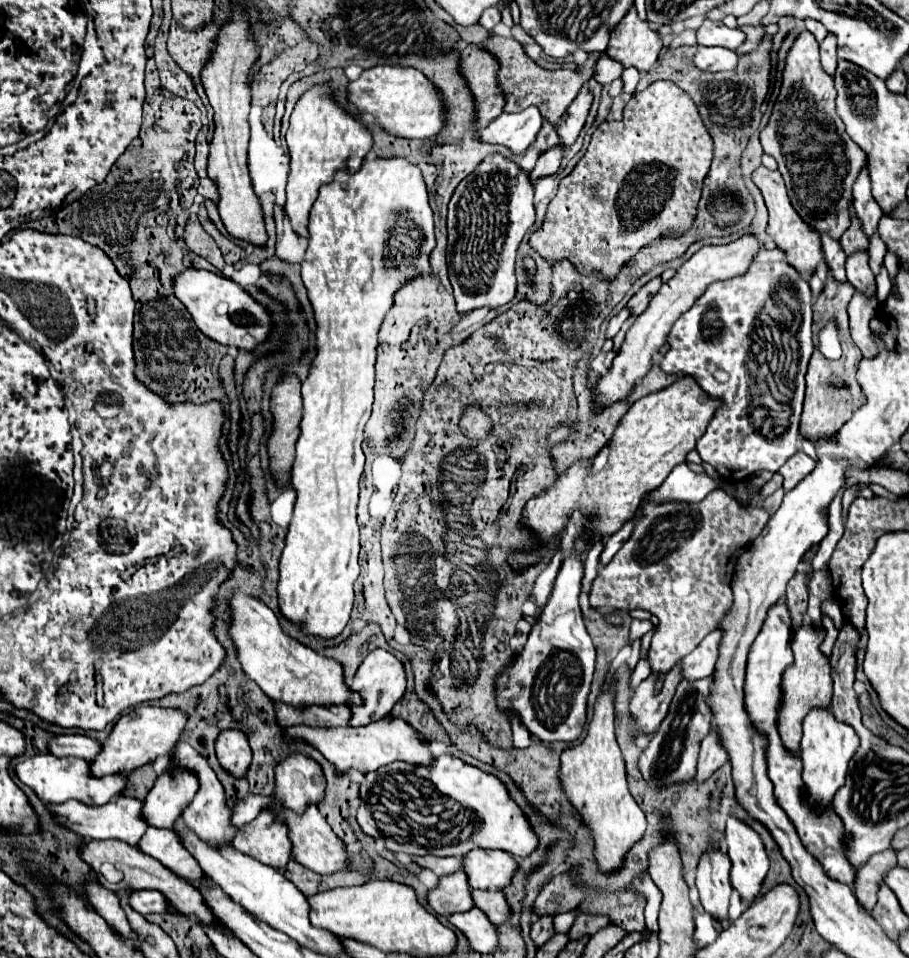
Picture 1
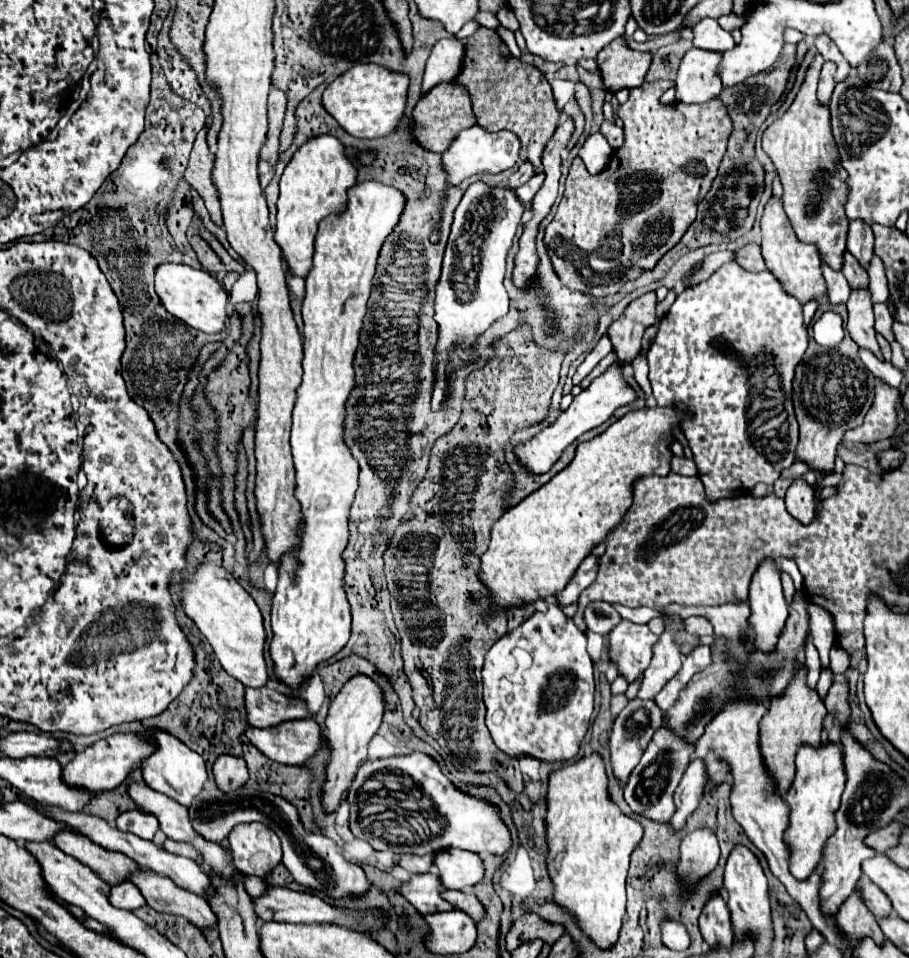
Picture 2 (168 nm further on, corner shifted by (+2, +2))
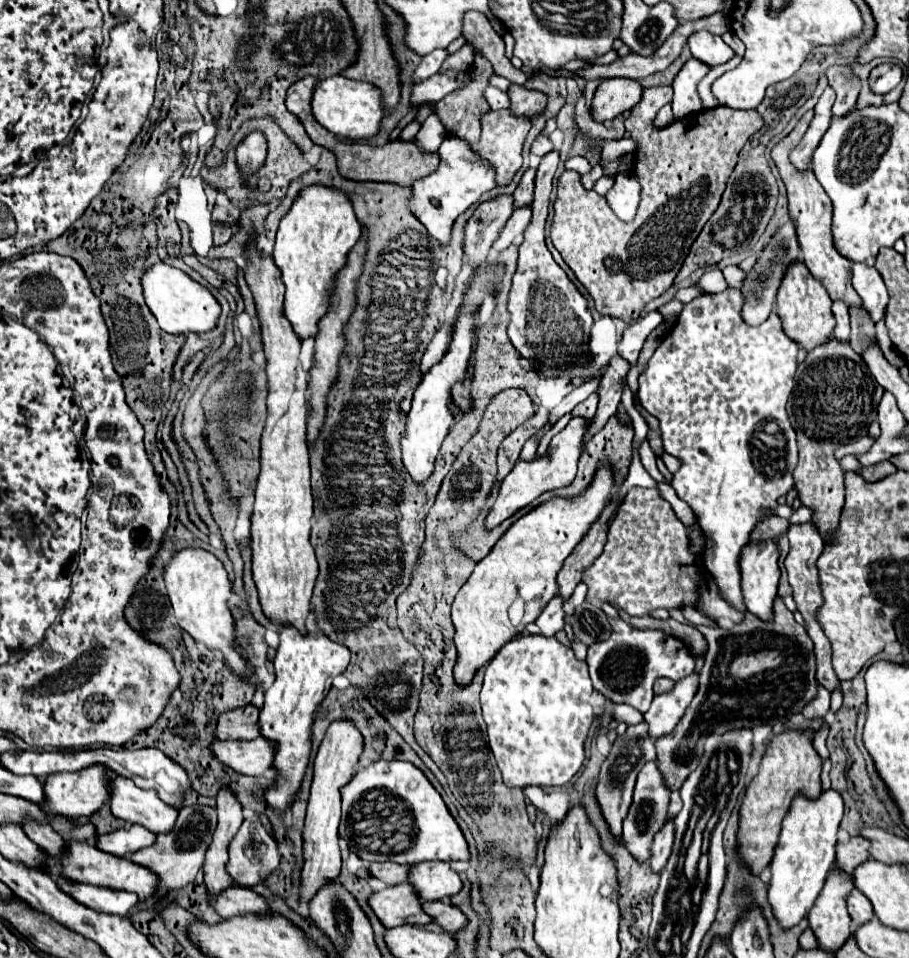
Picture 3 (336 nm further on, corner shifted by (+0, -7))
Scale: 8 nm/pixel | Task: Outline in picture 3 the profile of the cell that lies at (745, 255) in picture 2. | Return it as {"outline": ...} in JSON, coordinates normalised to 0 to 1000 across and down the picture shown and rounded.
{"outline":[[[799,278],[794,284],[796,284],[796,290],[799,290],[801,299],[816,301],[816,296],[818,296],[818,290],[821,290],[821,284],[818,284],[814,278]]]}

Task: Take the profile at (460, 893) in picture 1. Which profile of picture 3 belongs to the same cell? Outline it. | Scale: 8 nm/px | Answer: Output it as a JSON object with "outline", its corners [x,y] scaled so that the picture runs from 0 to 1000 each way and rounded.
{"outline":[[[449,921],[411,931],[405,942],[425,969],[475,962],[475,956],[466,954],[464,942],[458,937],[458,929],[453,929]]]}

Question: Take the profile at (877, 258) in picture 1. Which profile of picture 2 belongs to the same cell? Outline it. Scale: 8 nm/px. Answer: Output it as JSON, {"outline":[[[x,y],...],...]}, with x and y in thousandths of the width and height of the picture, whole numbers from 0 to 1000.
{"outline":[[[964,268],[957,275],[955,289],[957,289],[959,316],[975,316],[977,314],[977,293],[975,293],[975,285],[970,281],[970,272],[966,272]]]}

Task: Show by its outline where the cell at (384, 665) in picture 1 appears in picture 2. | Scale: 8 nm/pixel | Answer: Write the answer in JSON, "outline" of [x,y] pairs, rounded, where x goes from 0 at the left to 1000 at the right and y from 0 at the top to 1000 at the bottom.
{"outline":[[[387,707],[376,717],[376,721],[365,730],[359,748],[359,761],[356,761],[356,769],[363,780],[363,790],[359,794],[359,815],[354,819],[354,830],[352,830],[359,849],[367,849],[372,844],[394,801],[403,794],[405,776],[416,763],[420,746],[422,746],[420,721],[405,707]]]}

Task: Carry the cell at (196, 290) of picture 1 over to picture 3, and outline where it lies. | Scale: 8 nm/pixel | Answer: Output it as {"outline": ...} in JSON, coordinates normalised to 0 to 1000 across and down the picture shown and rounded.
{"outline":[[[180,273],[169,276],[156,290],[156,301],[158,301],[158,311],[167,328],[172,330],[176,342],[185,349],[224,349],[238,342],[240,332],[242,332],[242,317],[233,309],[233,305],[222,299],[220,294],[211,292],[205,284],[185,278]]]}

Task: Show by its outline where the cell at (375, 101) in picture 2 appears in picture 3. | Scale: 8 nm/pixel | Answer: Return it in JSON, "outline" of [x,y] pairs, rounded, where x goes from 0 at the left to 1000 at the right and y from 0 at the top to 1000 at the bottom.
{"outline":[[[365,79],[348,90],[343,100],[343,119],[345,123],[365,140],[383,146],[407,146],[416,142],[418,127],[422,123],[422,109],[418,94],[405,86],[385,84],[378,79]]]}

